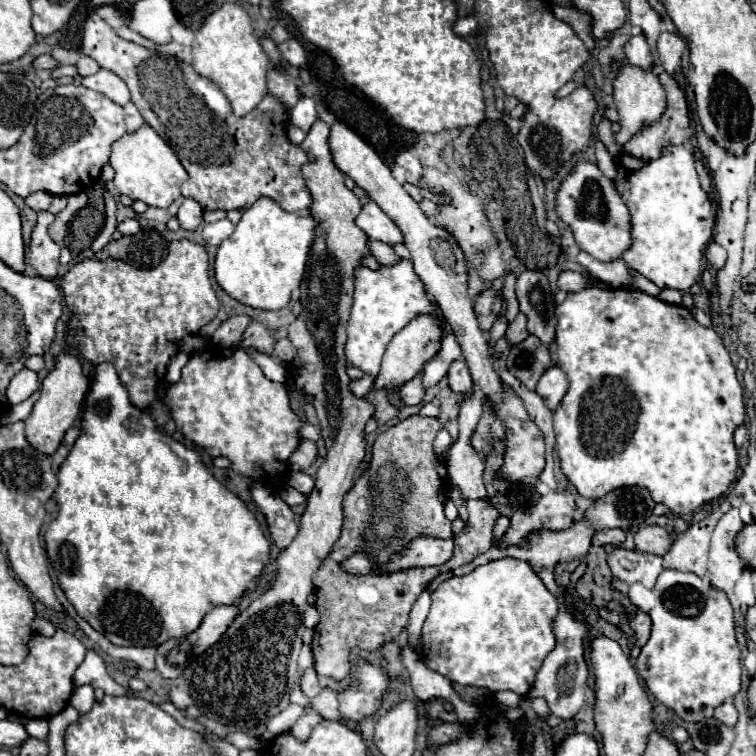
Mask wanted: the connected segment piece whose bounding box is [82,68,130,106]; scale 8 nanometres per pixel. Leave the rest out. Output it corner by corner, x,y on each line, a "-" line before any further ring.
100,68
96,74
84,76
82,86
92,88
92,90
100,90
102,94
112,98
120,106
124,106
130,100
130,90
128,90
126,82
120,76
116,76
114,72
104,70
104,68

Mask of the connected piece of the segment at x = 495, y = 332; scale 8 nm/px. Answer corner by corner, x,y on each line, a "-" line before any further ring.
498,316
498,320
494,322
494,326
492,326
492,330
490,330
490,344
494,344
498,338
502,338
504,332
506,332
506,328
508,328
506,316

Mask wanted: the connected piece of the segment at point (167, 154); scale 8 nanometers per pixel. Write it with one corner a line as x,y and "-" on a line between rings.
148,124
116,140
112,144
108,164
114,168
114,186
120,194
156,208
168,208
176,198
180,198
180,186
188,180
188,172
180,164
178,156

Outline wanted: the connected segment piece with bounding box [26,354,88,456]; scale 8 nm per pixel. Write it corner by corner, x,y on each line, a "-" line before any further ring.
60,354
56,368
42,382
42,396
34,404
32,414
26,418
26,440
42,454
52,456
60,446
66,430
74,424
80,414
80,402
88,392
88,380
82,376
82,366
76,356

